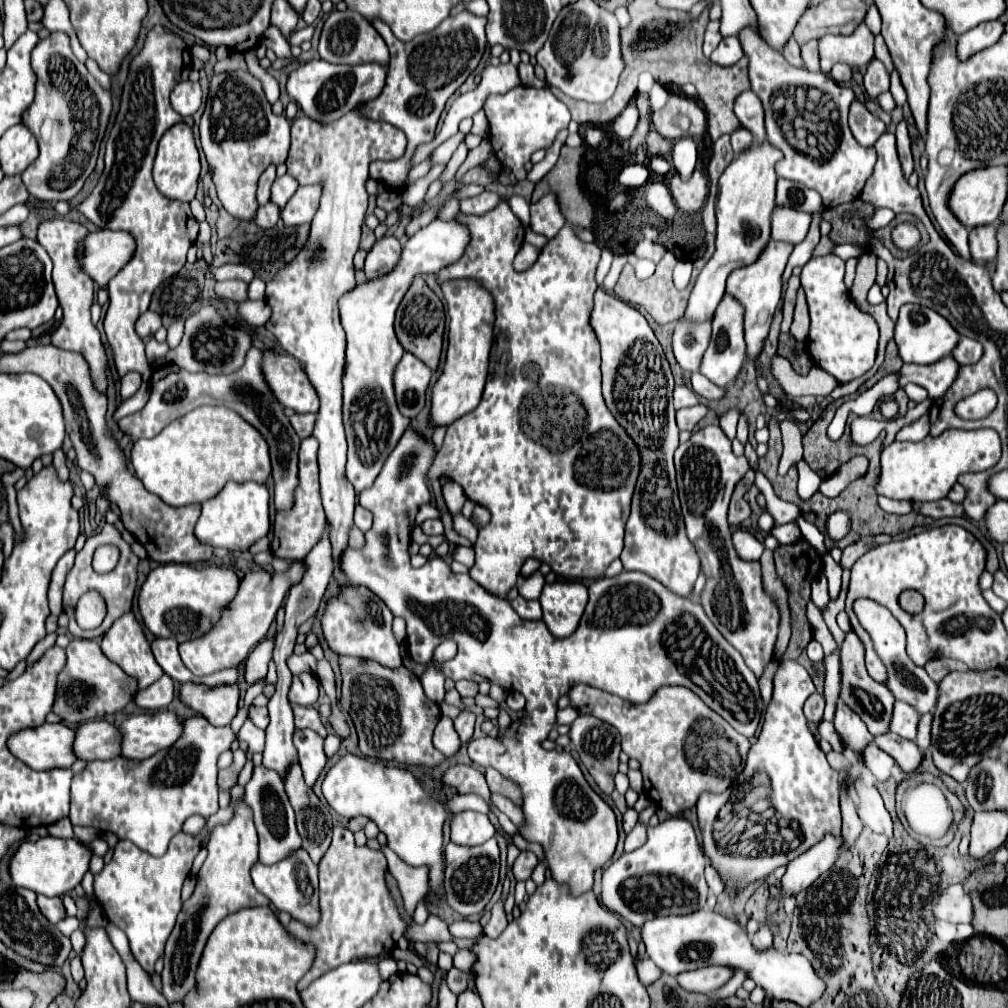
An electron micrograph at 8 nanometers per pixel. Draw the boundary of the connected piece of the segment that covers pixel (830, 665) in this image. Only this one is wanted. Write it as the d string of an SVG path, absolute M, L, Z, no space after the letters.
M831 655L827 657L827 673L825 673L825 710L823 719L825 721L833 721L835 717L835 707L839 701L839 691L841 691L841 665L839 665L839 657Z

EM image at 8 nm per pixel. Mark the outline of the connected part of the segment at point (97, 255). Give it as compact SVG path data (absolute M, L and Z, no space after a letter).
M101 229L89 233L83 241L83 269L85 273L105 287L133 257L137 249L135 237L127 231Z

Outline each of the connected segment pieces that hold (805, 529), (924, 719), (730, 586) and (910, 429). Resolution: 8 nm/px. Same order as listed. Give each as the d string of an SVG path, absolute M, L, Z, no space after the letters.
M799 516L796 519L797 525L801 530L802 537L807 540L819 553L825 554L827 552L824 545L824 534L821 533L815 525L804 519L803 516Z
M931 713L921 715L919 729L917 729L917 745L919 745L923 751L931 745L931 721L933 721L933 715L931 715Z
M707 425L677 447L675 467L685 531L697 549L701 571L707 577L701 605L719 633L745 657L747 667L759 679L765 665L775 657L781 611L775 597L763 587L761 563L741 559L731 541L727 509L737 481L749 469L747 459L733 455L731 441L719 425Z
M928 414L919 417L917 421L901 427L897 433L897 441L923 441L930 432L930 420Z

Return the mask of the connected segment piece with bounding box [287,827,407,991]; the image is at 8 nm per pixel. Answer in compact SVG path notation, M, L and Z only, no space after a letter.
M345 827L333 829L333 841L325 857L319 861L319 905L321 921L309 929L301 921L291 921L287 931L313 943L317 947L317 957L307 975L299 981L297 989L303 991L323 973L357 959L387 955L395 949L399 937L407 929L407 921L401 917L397 903L387 887L387 859L381 851L371 851L369 847L357 847L353 833Z

